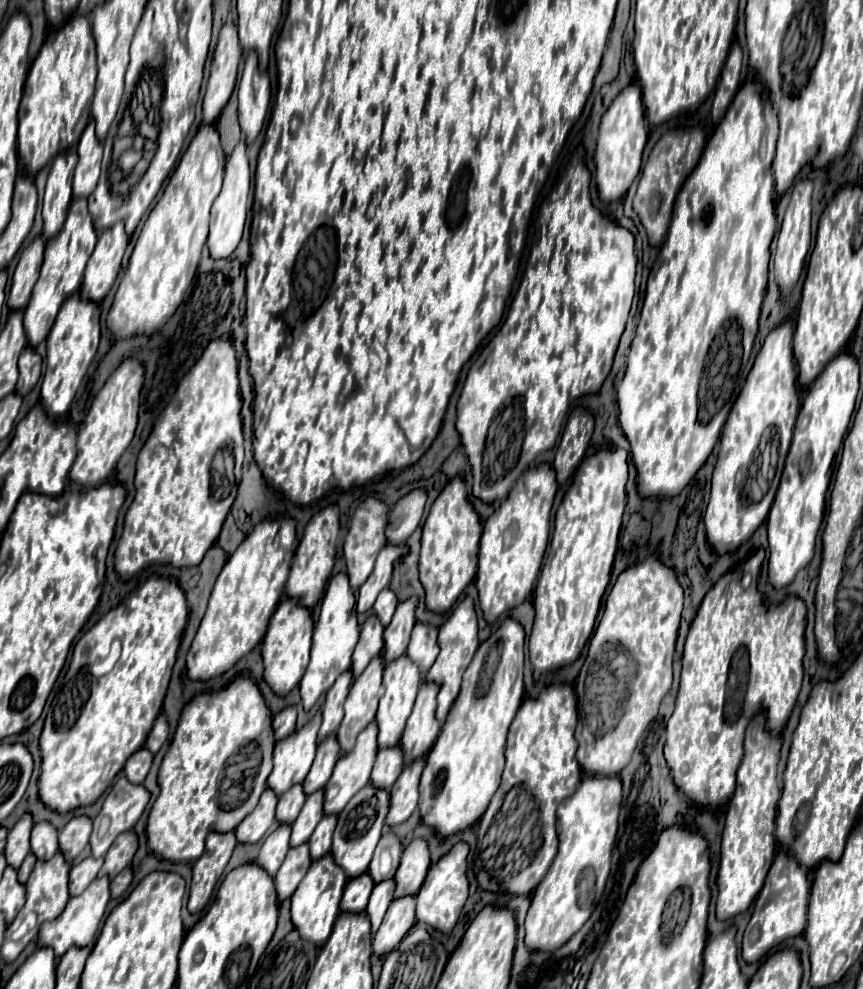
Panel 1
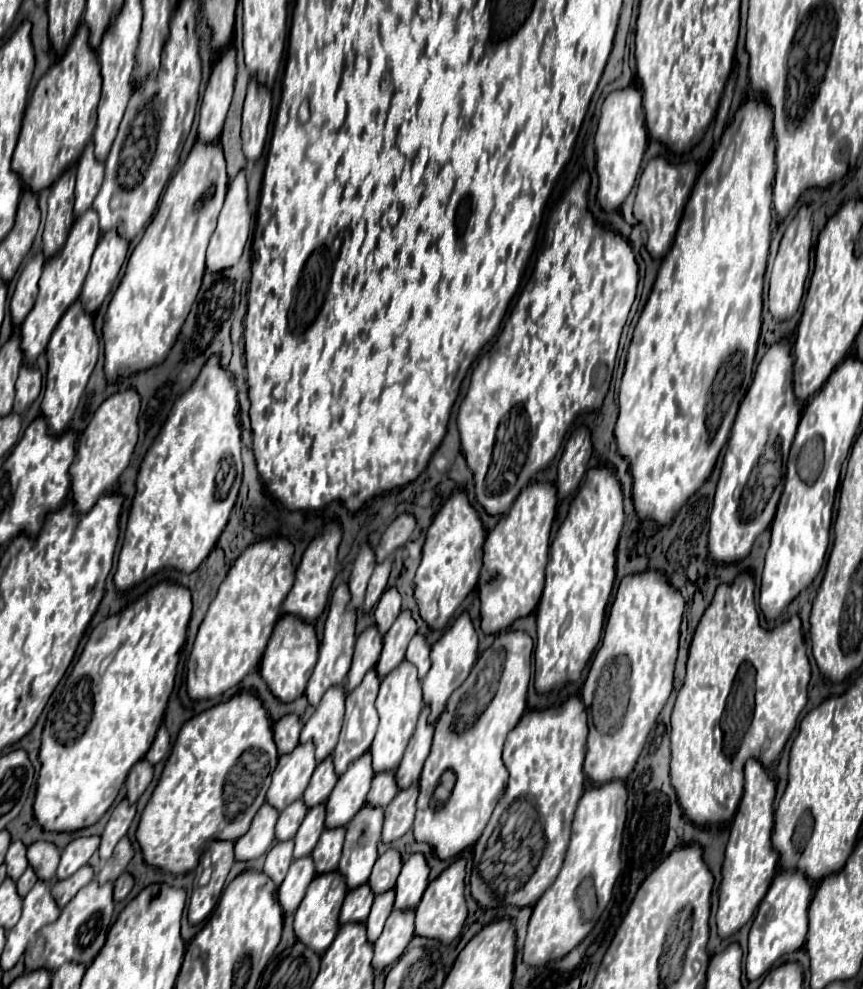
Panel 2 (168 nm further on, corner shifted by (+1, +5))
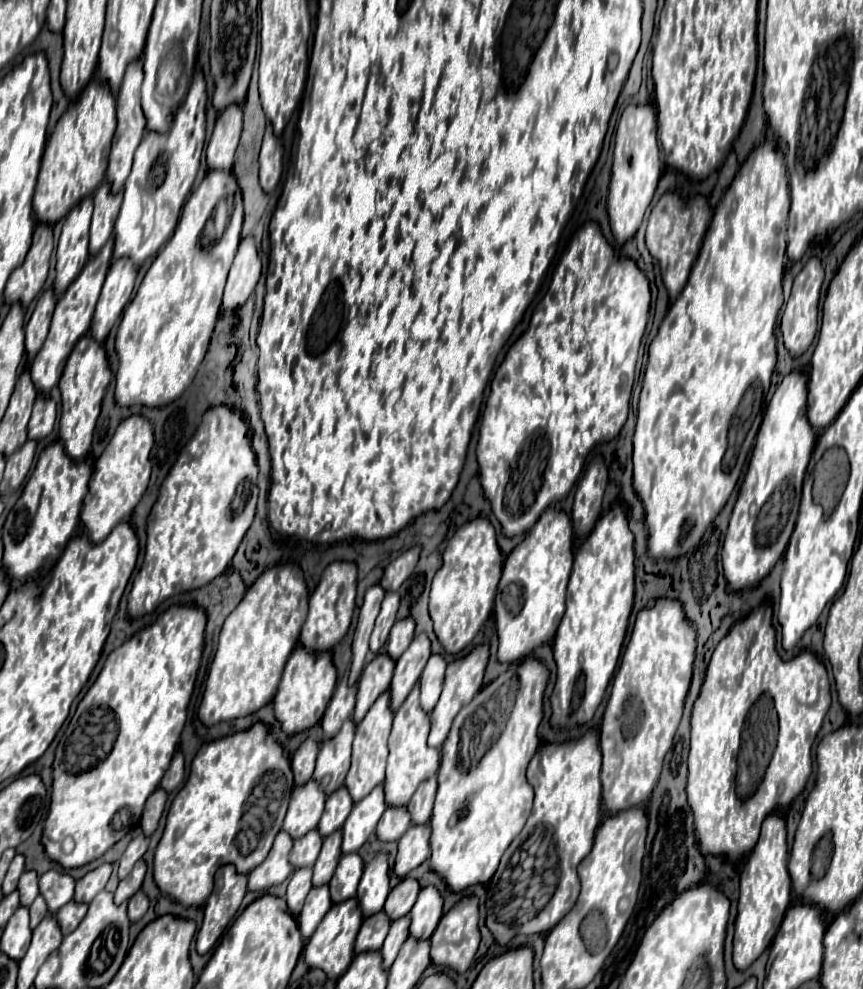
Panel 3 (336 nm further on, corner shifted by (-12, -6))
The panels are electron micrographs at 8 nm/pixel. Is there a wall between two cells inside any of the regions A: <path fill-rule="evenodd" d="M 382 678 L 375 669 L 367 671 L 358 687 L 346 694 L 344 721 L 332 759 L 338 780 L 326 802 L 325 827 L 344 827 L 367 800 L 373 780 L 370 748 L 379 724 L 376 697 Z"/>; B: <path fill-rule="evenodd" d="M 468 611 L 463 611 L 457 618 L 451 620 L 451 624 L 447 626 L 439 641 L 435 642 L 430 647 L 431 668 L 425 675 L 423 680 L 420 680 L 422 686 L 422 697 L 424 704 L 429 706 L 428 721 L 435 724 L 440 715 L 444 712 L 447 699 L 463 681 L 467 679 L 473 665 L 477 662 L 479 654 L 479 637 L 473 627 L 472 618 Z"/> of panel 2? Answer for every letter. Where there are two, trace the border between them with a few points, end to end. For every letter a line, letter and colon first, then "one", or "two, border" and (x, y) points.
A: two, border (369, 750), (365, 750), (355, 758), (338, 775)
B: one

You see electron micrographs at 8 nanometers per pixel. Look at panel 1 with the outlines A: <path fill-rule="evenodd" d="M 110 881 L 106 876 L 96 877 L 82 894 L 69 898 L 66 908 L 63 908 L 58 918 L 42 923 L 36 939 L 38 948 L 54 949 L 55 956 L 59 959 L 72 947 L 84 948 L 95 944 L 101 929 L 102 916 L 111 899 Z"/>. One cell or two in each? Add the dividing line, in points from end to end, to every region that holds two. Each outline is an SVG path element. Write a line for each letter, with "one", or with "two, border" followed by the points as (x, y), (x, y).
A: one

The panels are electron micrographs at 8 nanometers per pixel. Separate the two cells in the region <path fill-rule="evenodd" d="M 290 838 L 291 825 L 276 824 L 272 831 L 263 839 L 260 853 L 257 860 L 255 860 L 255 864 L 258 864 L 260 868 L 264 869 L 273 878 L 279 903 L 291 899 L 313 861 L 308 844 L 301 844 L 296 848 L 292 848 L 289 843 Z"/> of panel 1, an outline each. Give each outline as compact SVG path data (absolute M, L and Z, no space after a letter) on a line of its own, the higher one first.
M276 824L261 843L260 853L255 864L274 878L290 850L291 825Z
M307 843L296 848L290 847L282 866L273 878L279 903L291 899L310 869L312 861Z

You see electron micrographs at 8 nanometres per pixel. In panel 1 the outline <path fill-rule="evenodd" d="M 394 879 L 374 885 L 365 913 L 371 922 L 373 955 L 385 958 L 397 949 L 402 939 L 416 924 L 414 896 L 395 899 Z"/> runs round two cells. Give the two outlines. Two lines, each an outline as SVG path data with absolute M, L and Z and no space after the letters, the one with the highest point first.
M394 879L383 880L383 882L374 885L374 889L368 901L368 906L365 910L371 922L371 933L376 933L376 931L379 930L379 926L382 925L384 916L391 902L395 899L394 892Z
M404 896L393 899L386 912L382 925L373 935L373 955L385 958L388 953L397 949L402 939L410 932L416 924L415 918L416 898Z

